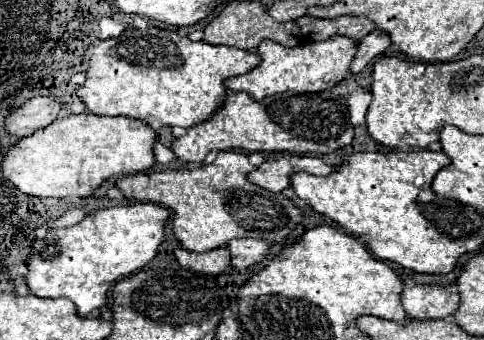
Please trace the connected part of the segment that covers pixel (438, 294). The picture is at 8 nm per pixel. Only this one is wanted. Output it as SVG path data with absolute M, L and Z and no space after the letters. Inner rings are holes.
M411 285L403 289L401 303L411 319L447 319L459 307L459 293L439 285Z

